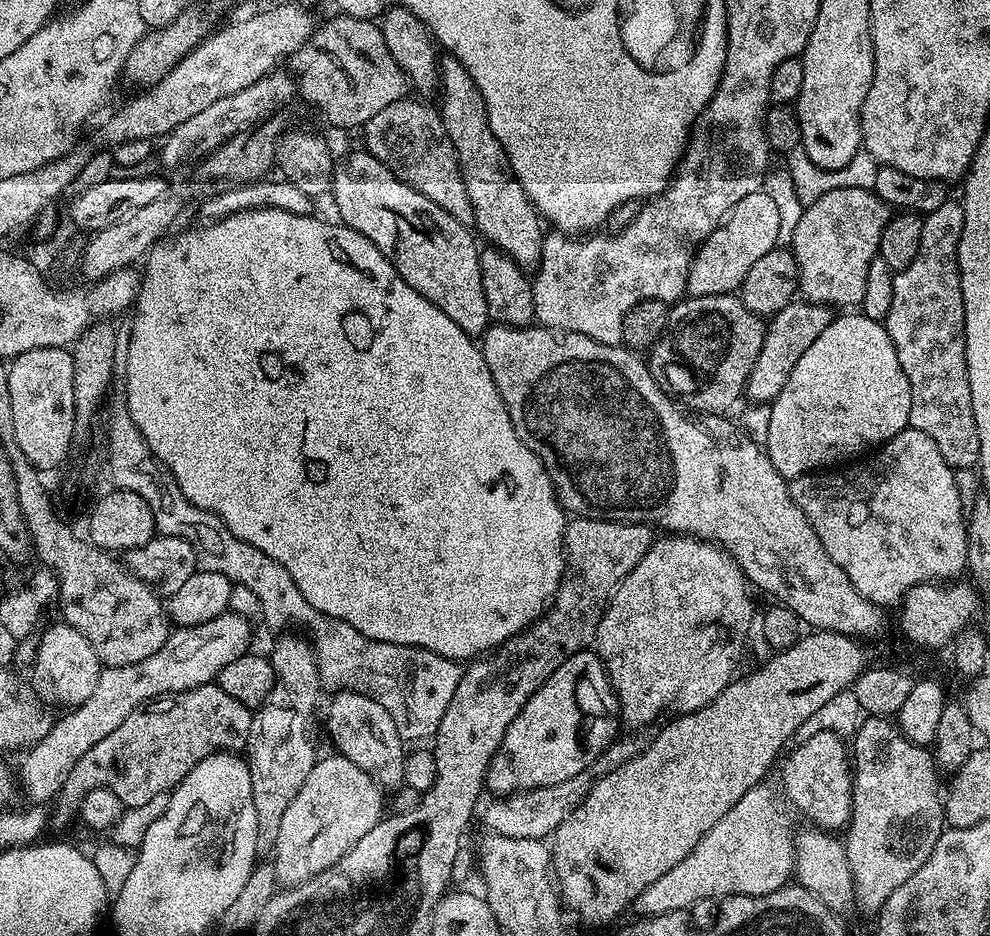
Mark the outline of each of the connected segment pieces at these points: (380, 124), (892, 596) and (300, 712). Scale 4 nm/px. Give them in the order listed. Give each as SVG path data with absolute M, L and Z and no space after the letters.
M405 98L398 102L390 102L390 106L378 110L374 118L367 120L362 125L363 147L374 158L378 158L378 162L385 164L399 180L406 182L406 186L418 190L418 194L426 194L426 198L442 206L442 210L446 210L450 218L457 220L463 228L471 229L476 223L474 206L470 206L470 198L466 194L466 182L460 173L460 163L458 154L454 150L454 142L450 142L450 134L446 134L446 126L442 122L439 111L433 105L431 108L430 105L423 104L420 100L412 99Z
M909 426L867 459L872 478L884 482L886 516L882 520L878 514L874 518L868 514L870 522L850 532L852 544L844 550L846 556L838 556L838 564L858 594L877 606L895 605L914 586L959 577L956 575L965 571L968 562L966 513L958 494L955 471L942 458L934 438Z
M288 632L285 633L284 637L277 640L272 652L269 653L269 660L272 664L272 669L275 672L275 676L277 679L276 684L273 685L273 689L269 693L269 698L261 705L257 707L257 712L251 715L250 722L250 734L244 738L245 744L248 744L248 752L246 751L246 759L248 762L248 768L251 770L251 797L254 801L254 812L255 818L258 823L258 836L256 838L256 850L259 855L264 856L264 854L269 855L273 849L274 844L277 840L278 829L280 828L280 822L282 822L282 816L284 816L284 812L286 812L286 808L288 808L288 804L292 802L294 796L296 796L298 790L300 790L300 786L302 786L304 780L306 780L307 774L310 773L312 767L314 766L318 753L314 748L313 740L314 740L314 730L316 728L316 718L314 716L316 712L316 706L318 704L318 700L320 698L320 692L322 693L322 681L320 678L319 665L316 663L315 653L312 651L311 643L304 637L304 639L298 637L301 635Z

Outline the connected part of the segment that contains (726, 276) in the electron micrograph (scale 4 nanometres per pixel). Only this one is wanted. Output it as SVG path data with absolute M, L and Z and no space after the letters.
M763 191L746 194L746 198L742 198L742 202L735 204L732 211L721 220L720 227L715 228L705 238L704 243L697 247L696 257L692 260L692 265L688 267L687 295L692 298L699 298L702 296L727 296L735 293L746 278L746 274L750 274L750 266L754 266L754 262L758 262L758 258L762 258L762 254L766 254L771 248L777 247L778 234L777 207L772 205Z

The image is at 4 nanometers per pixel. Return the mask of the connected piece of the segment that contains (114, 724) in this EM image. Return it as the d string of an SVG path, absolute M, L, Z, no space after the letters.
M234 610L223 612L221 616L214 619L208 619L206 622L196 623L194 626L181 625L175 627L168 635L166 642L154 654L148 658L142 658L140 662L134 662L128 666L118 666L117 668L105 667L98 678L98 686L94 686L94 694L86 698L86 702L75 705L71 709L69 716L64 716L53 723L52 729L38 741L31 745L23 753L24 761L18 768L18 784L28 795L27 803L32 806L44 806L49 802L55 801L60 795L60 787L66 782L70 770L74 770L76 763L106 734L114 734L118 726L127 716L135 712L145 702L154 700L158 696L166 696L174 692L185 692L191 688L197 688L203 684L213 683L216 675L222 670L222 666L230 666L234 658L242 658L249 655L250 648L247 648L250 642L250 624L242 616L234 613Z

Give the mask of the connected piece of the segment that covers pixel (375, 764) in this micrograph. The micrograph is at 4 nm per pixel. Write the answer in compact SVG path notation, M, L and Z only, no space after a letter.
M340 690L328 704L328 736L336 743L335 751L356 763L373 777L381 789L404 784L406 744L394 726L394 718L366 692Z

